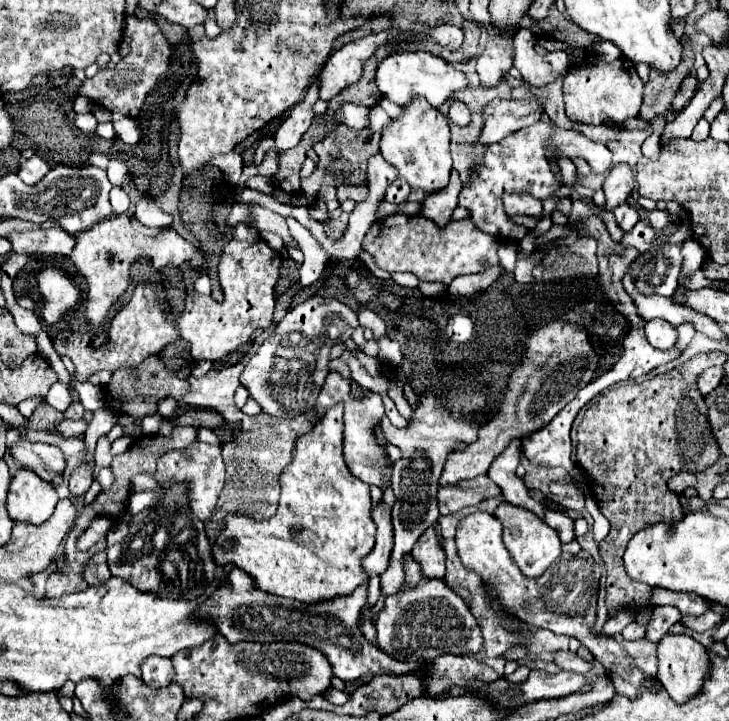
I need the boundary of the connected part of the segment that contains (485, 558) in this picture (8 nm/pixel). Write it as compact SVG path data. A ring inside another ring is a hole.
M476 512L466 516L458 524L456 532L456 546L458 554L464 566L474 570L482 584L496 590L500 606L516 616L522 622L528 622L534 628L546 628L554 634L568 634L578 638L596 660L604 664L608 672L612 672L618 682L614 684L618 694L626 694L628 698L634 698L638 692L638 686L648 678L640 668L632 664L626 650L622 646L610 646L610 638L598 638L592 632L592 624L596 618L596 598L598 598L598 580L600 572L592 556L584 550L580 550L576 556L562 552L562 556L550 566L540 578L526 578L520 568L510 558L508 550L502 542L502 524L484 512Z

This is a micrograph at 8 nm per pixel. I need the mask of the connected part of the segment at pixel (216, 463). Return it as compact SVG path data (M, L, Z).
M192 442L192 446L188 446L186 450L168 452L158 460L156 476L162 482L162 486L168 486L170 478L174 478L178 482L190 480L190 508L192 508L192 512L202 522L212 520L214 506L216 506L218 496L224 488L224 462L220 456L220 446L210 446L204 442Z

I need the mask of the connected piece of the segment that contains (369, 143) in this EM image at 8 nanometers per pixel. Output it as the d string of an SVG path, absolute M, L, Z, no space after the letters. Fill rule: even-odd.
M338 124L328 138L314 144L314 152L318 154L316 170L302 180L302 192L308 198L316 198L322 184L326 186L340 186L346 182L366 182L366 162L372 154L378 154L380 134L372 130L352 130L344 124Z

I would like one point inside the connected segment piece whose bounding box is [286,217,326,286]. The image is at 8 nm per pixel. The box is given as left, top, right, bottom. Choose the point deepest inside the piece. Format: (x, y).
(314, 259)

